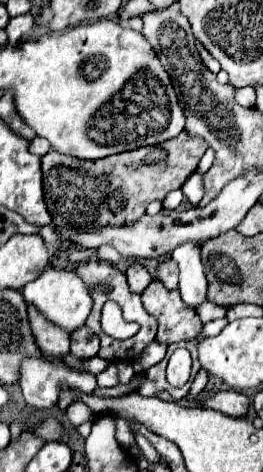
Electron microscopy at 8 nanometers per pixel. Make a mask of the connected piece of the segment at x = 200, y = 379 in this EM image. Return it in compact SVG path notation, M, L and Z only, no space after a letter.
M200 369L194 377L194 383L192 383L192 389L190 389L190 395L186 399L196 399L198 393L206 387L206 381L208 381L208 373L204 369Z

